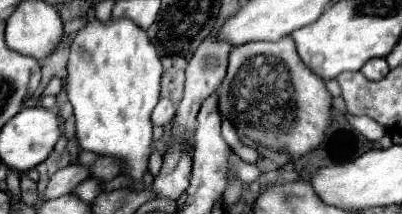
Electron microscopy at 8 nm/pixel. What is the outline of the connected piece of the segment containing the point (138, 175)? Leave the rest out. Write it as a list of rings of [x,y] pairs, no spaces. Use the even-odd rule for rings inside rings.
[[[120,19],[120,23],[100,23],[92,21],[76,35],[68,61],[68,81],[66,91],[68,99],[74,107],[76,117],[76,139],[82,151],[92,151],[96,155],[114,157],[122,163],[122,173],[132,179],[132,191],[144,191],[142,177],[148,171],[148,157],[152,153],[152,109],[160,99],[160,75],[162,63],[156,55],[152,43],[148,43],[146,31],[140,31],[136,23],[128,23],[128,19]]]

